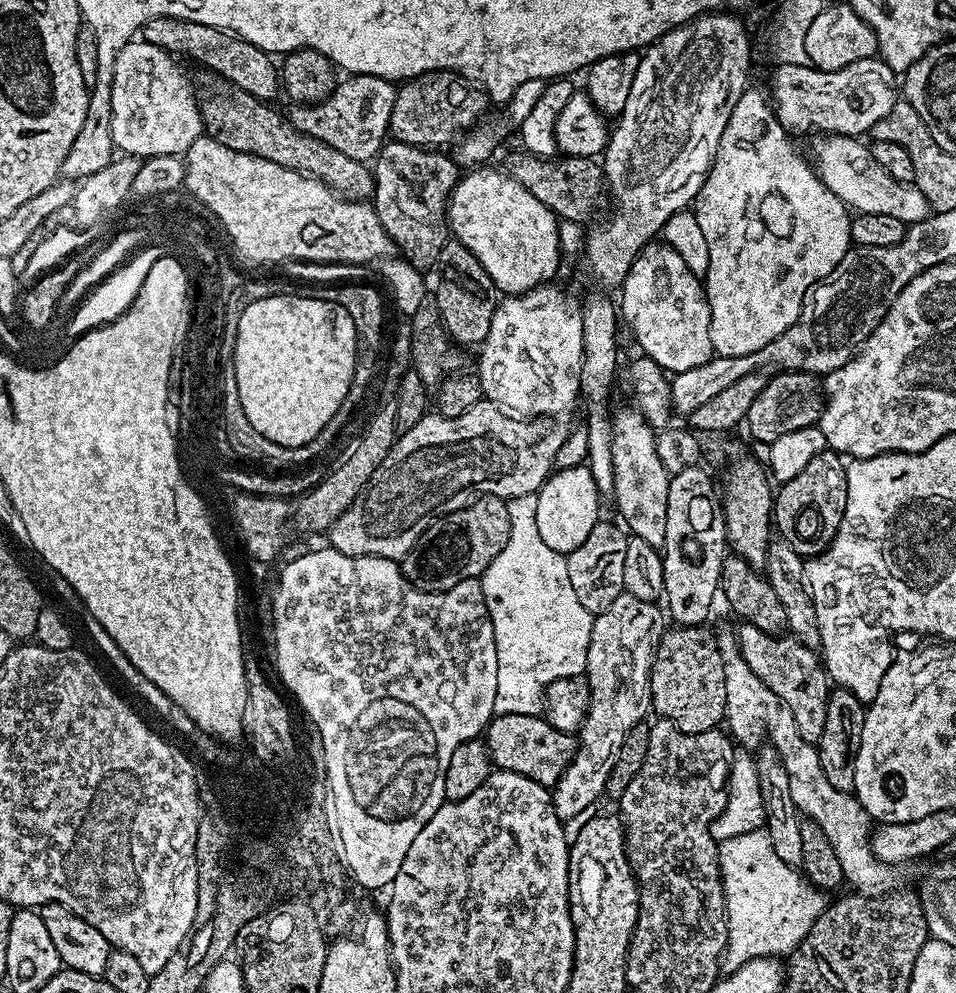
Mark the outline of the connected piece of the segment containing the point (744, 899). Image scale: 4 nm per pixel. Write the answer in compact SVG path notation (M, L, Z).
M767 827L720 842L718 855L728 911L728 947L724 950L723 967L731 973L752 959L787 957L823 914L823 895L795 867L774 854Z

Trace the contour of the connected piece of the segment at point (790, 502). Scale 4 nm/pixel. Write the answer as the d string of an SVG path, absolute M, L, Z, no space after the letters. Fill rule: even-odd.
M825 450L814 454L809 465L797 477L779 485L780 490L778 488L774 496L771 519L779 539L786 541L799 556L821 556L832 545L846 510L847 473L840 453Z

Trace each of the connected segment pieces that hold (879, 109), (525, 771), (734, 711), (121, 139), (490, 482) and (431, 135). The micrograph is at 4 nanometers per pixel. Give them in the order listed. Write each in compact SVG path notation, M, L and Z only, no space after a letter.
M873 58L854 62L842 70L823 72L806 65L776 64L772 69L770 103L785 130L792 130L796 120L805 120L817 128L817 133L834 136L855 136L871 133L872 128L898 99L898 76L885 60Z
M506 714L493 716L486 729L488 753L497 769L506 772L517 772L542 787L551 789L574 758L578 747L575 735L554 730L543 715L527 716L526 714Z
M716 632L718 650L722 654L722 662L726 670L726 728L741 745L759 745L768 732L767 743L780 756L780 762L786 770L786 778L790 778L790 798L794 798L794 806L801 817L811 818L822 834L834 846L834 854L838 856L838 866L842 866L845 881L853 884L855 891L861 896L883 896L895 889L896 876L891 867L881 864L872 853L871 835L874 831L873 821L866 810L856 801L852 792L840 792L830 782L826 782L826 774L820 765L820 750L817 745L806 742L802 734L798 734L798 726L794 726L794 714L790 714L787 706L780 701L778 694L758 678L746 666L746 658L740 653L740 643L736 640L736 632Z
M134 38L120 51L114 62L113 111L110 130L113 132L113 142L125 156L147 158L158 154L174 154L184 156L194 146L196 139L204 131L204 123L200 117L198 92L192 89L188 76L176 64L169 53L158 46L148 44L143 38Z
M483 398L474 406L470 406L470 410L466 410L466 414L458 414L458 418L446 418L439 414L425 414L416 426L411 427L406 433L397 435L396 444L390 450L390 454L386 454L382 466L378 466L378 470L374 470L374 474L366 482L366 486L360 491L358 498L354 498L352 505L328 529L326 533L327 543L334 550L338 550L347 556L381 556L387 560L399 562L416 545L416 537L418 535L416 523L419 520L428 522L437 516L445 516L454 510L462 510L467 504L474 503L481 495L499 496L501 500L507 502L522 494L539 492L541 486L544 485L554 471L558 446L562 446L566 435L566 428L563 428L560 422L552 418L516 418L520 420L511 420L508 416L511 415L505 409L501 408L500 405L494 403L492 400L485 400Z
M430 72L423 78L409 80L397 87L394 110L390 110L388 130L391 139L419 148L448 146L444 144L451 145L481 123L485 115L483 112L488 107L488 94L479 84L456 72Z

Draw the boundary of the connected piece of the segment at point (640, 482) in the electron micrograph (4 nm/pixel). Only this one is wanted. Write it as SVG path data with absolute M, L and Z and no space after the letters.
M634 408L620 410L613 415L612 456L614 466L613 502L616 502L619 519L627 531L663 549L666 536L666 503L669 498L671 475L664 468L658 452L655 431L645 422L644 416Z

